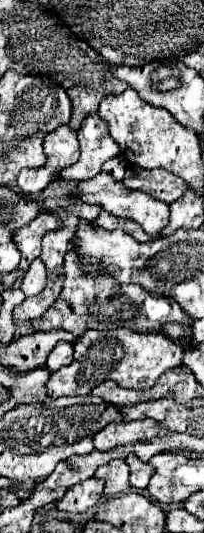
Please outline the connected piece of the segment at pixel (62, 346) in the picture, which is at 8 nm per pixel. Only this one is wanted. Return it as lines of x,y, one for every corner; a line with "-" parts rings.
61,340
61,342
57,342
57,346
51,350
51,354
47,358
47,370
55,372
67,364
71,364
71,344

